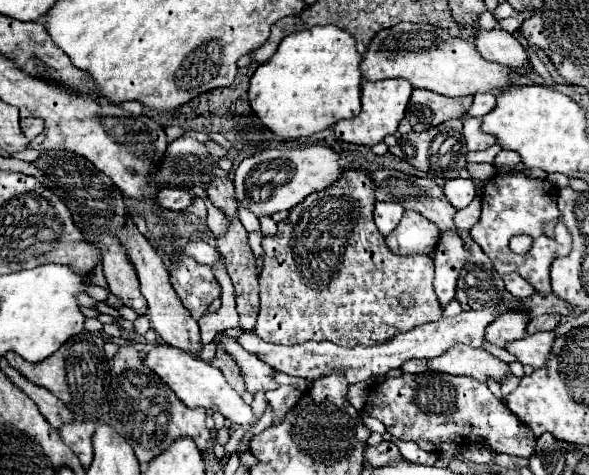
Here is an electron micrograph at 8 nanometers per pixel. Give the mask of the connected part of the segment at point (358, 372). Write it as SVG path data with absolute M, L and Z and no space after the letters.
M534 294L530 298L512 298L510 302L500 302L492 308L482 308L482 310L468 310L462 312L454 318L440 318L436 322L418 326L410 332L398 334L396 338L392 338L386 344L376 344L376 346L356 346L356 348L342 348L334 342L304 342L298 346L280 346L280 344L268 344L262 338L258 338L254 332L242 332L238 338L234 338L246 352L262 358L262 362L270 364L274 370L290 374L290 376L300 376L300 378L308 378L308 380L316 380L320 376L326 374L334 374L334 372L344 372L346 374L346 382L348 384L356 384L356 382L366 382L370 376L378 376L378 374L386 374L392 368L400 368L402 362L410 360L410 358L436 358L440 354L444 354L446 350L450 350L456 344L466 344L472 348L482 348L482 340L484 340L484 330L488 324L492 324L498 316L510 312L510 310L522 310L528 314L528 318L532 316L540 316L540 314L558 314L558 316L568 316L572 310L570 306L566 306L566 302L558 300L554 294L550 296L540 296Z

